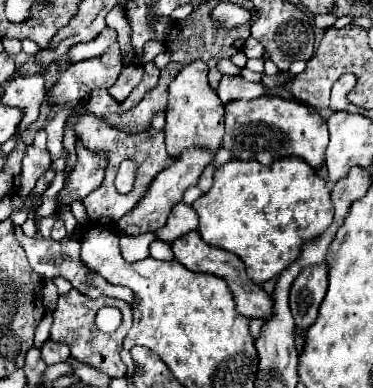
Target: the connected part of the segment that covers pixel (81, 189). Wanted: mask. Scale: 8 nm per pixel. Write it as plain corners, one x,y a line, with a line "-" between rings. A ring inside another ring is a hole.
77,143
77,155
77,163
69,171
65,187
57,195
59,205
71,205
75,199
83,199
103,181
107,165
105,155
87,151
85,147
81,147
81,143

